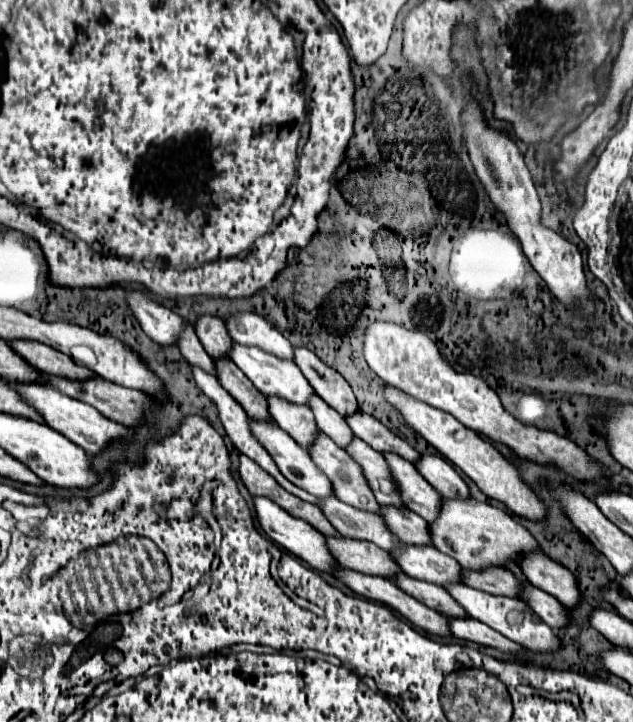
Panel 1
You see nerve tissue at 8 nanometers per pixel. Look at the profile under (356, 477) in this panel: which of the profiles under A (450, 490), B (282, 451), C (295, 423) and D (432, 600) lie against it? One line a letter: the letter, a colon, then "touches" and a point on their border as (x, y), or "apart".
A: apart
B: touches (322, 471)
C: touches (314, 440)
D: apart

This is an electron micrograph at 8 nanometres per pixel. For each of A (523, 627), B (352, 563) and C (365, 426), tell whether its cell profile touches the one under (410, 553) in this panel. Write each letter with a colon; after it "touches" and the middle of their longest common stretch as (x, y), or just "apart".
A: touches (454, 583)
B: touches (397, 563)
C: apart

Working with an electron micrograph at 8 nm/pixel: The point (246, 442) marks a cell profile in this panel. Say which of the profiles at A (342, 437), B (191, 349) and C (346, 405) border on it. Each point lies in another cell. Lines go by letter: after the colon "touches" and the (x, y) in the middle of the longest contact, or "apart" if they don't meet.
A: apart
B: touches (204, 370)
C: apart

